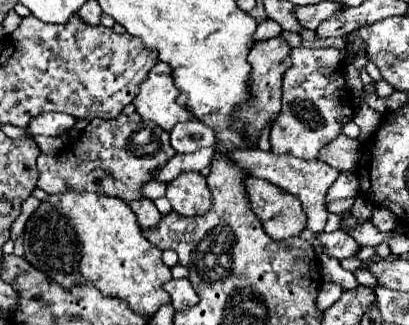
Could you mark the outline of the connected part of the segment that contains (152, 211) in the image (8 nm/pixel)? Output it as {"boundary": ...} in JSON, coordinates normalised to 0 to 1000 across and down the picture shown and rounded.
{"boundary":[[[362,609],[328,615],[328,622],[318,628],[318,640],[328,646],[328,658],[333,658],[333,671],[337,671],[337,689],[342,689],[347,702],[377,702],[377,695],[386,695],[386,683],[391,683],[391,671],[396,671],[396,658],[381,646],[377,622],[362,615]]]}

